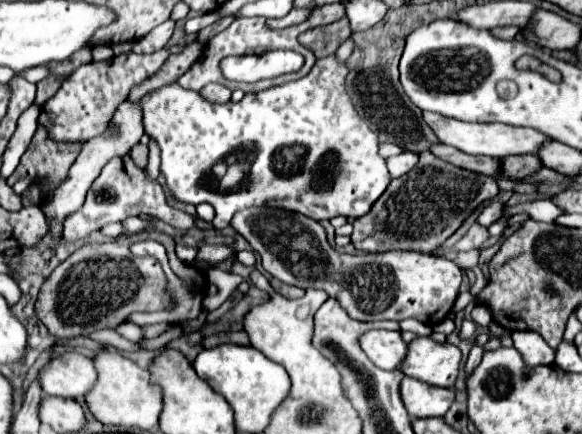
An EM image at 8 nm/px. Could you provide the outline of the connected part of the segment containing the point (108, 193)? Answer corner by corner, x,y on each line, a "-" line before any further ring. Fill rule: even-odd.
128,152
124,156
112,158
104,166
100,176
90,186
84,206
78,212
66,216
66,224
64,224
62,236
68,242
70,240
78,240
78,238
84,238
90,232
102,228
108,222
122,222
128,216
148,216
152,220
162,220
162,222
166,222
166,224
170,224
170,226
174,226
178,230
196,228
196,218
186,214
186,212
170,208
166,204
166,196
162,192
162,186
158,182
154,182
154,180
148,180
146,172
134,164
134,160
130,158
130,152

